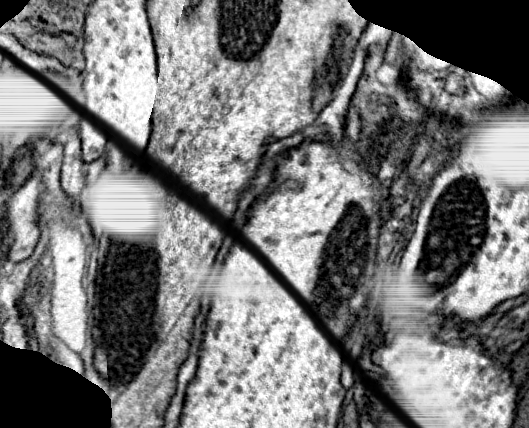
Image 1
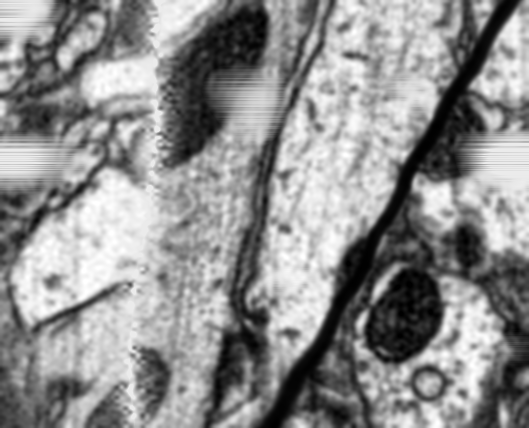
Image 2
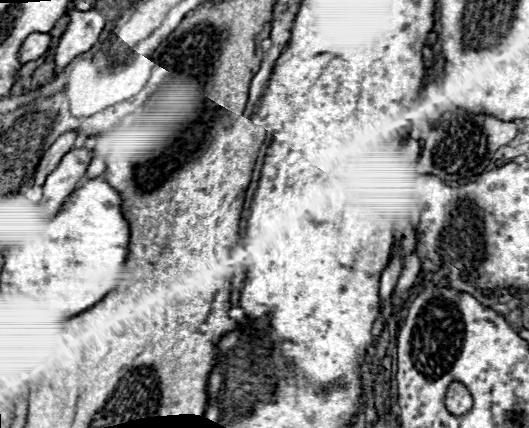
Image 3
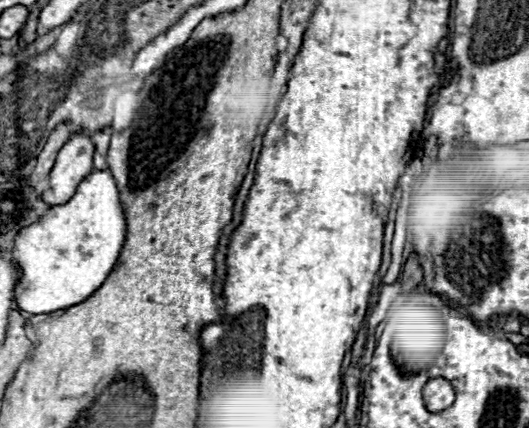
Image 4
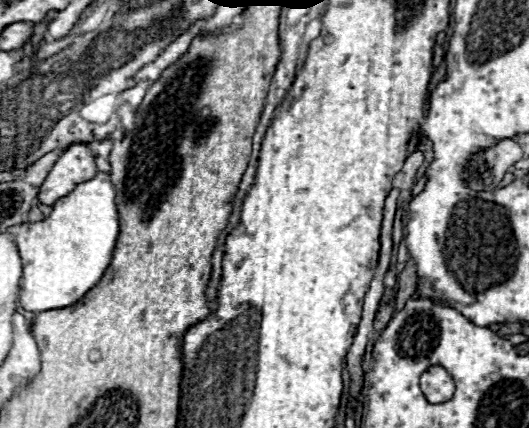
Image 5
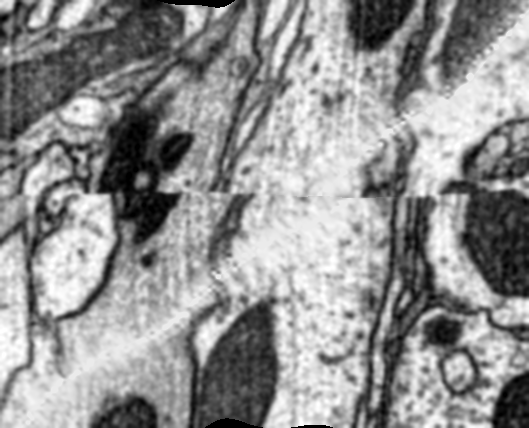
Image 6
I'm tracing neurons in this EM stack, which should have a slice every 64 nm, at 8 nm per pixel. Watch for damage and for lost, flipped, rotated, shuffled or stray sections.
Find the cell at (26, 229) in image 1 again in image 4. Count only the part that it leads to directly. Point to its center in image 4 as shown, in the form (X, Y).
(67, 1)

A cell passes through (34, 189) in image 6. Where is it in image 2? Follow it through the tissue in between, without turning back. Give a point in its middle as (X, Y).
(74, 177)

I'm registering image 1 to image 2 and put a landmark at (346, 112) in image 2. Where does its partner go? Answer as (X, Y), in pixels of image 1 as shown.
(265, 330)

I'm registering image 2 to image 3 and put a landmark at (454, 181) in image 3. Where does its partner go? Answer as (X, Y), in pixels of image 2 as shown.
(450, 175)

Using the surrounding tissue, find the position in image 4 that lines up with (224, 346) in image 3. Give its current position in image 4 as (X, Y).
(216, 345)

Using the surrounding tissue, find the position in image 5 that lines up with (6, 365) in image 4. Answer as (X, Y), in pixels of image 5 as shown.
(5, 367)

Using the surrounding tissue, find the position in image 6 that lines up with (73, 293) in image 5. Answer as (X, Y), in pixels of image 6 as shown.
(81, 303)

